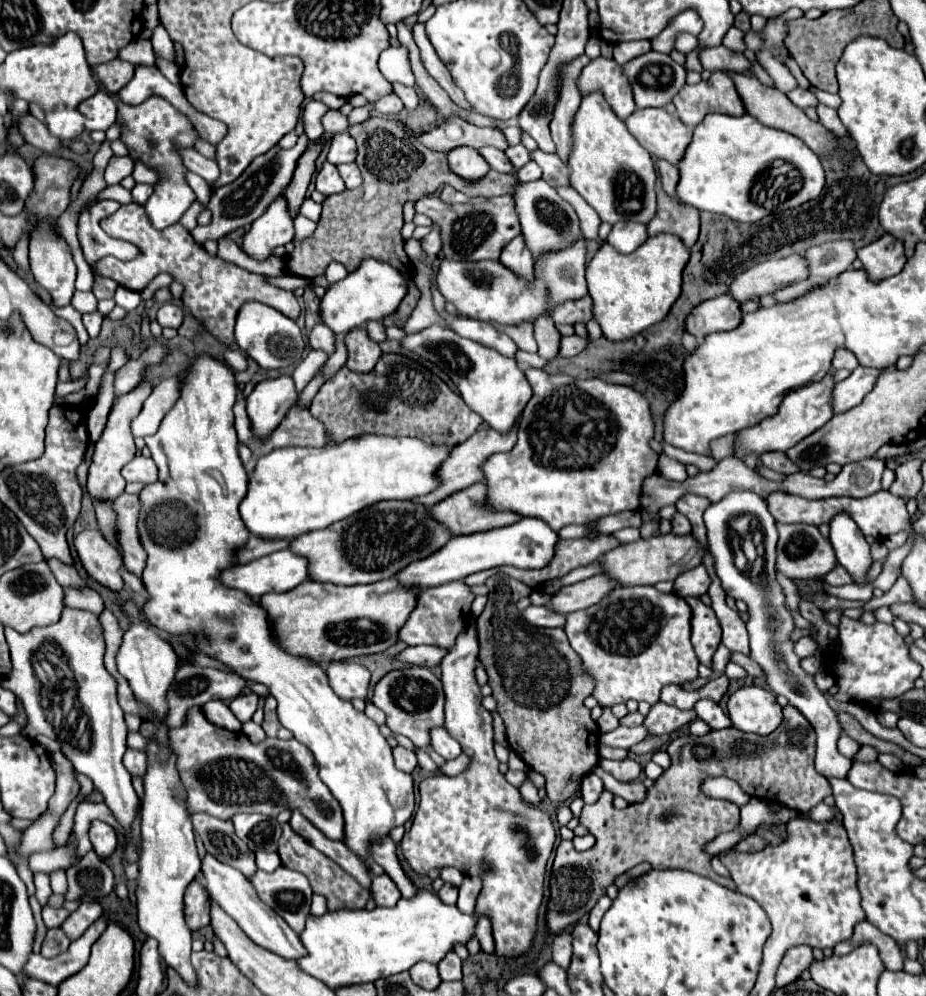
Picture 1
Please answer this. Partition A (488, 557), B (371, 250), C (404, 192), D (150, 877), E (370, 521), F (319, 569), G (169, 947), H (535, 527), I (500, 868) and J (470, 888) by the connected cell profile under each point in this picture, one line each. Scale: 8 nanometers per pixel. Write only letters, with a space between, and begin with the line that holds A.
A H
B C
D G
E F
I
J

